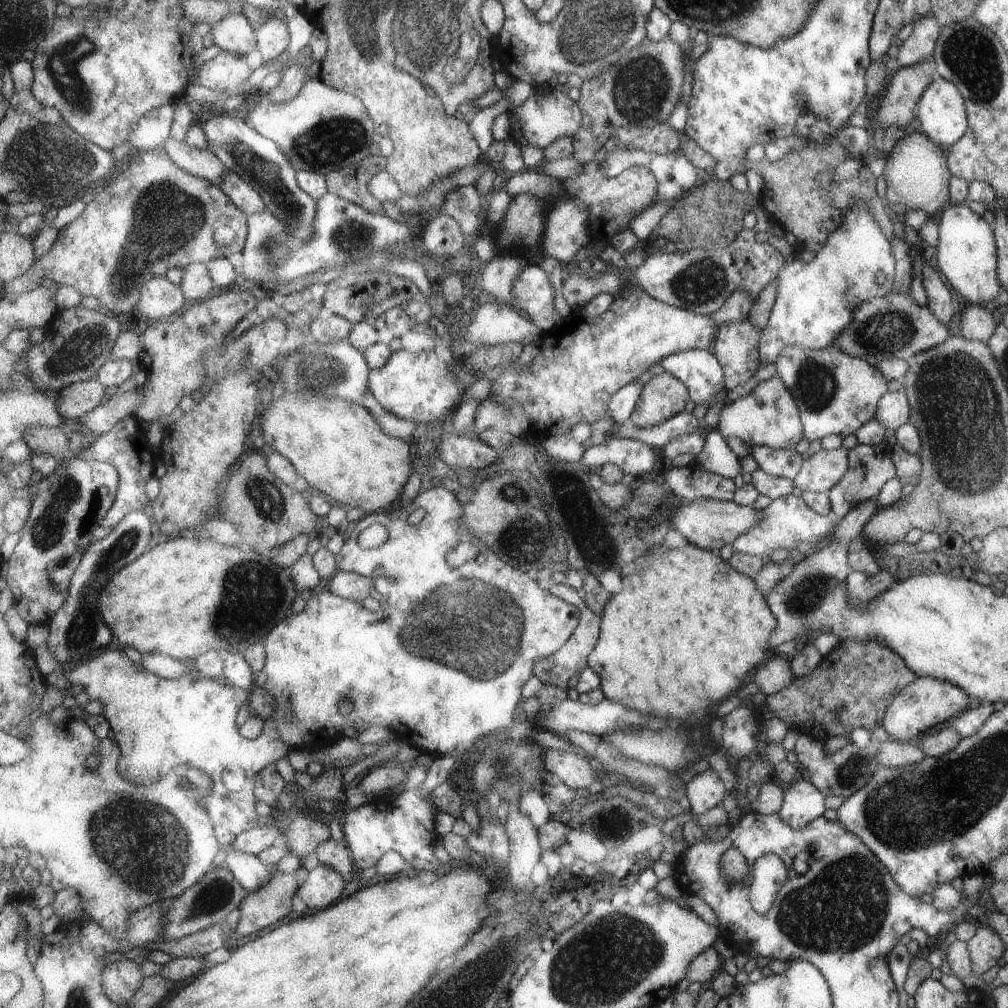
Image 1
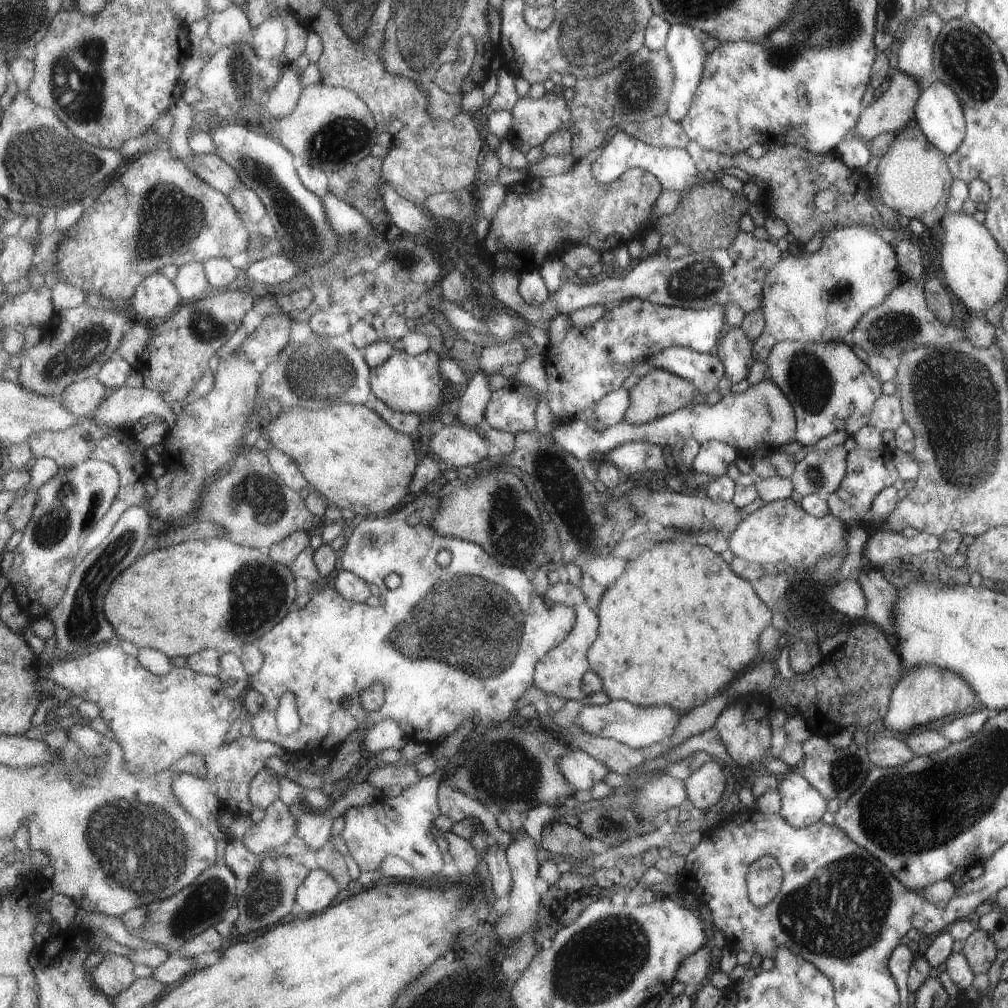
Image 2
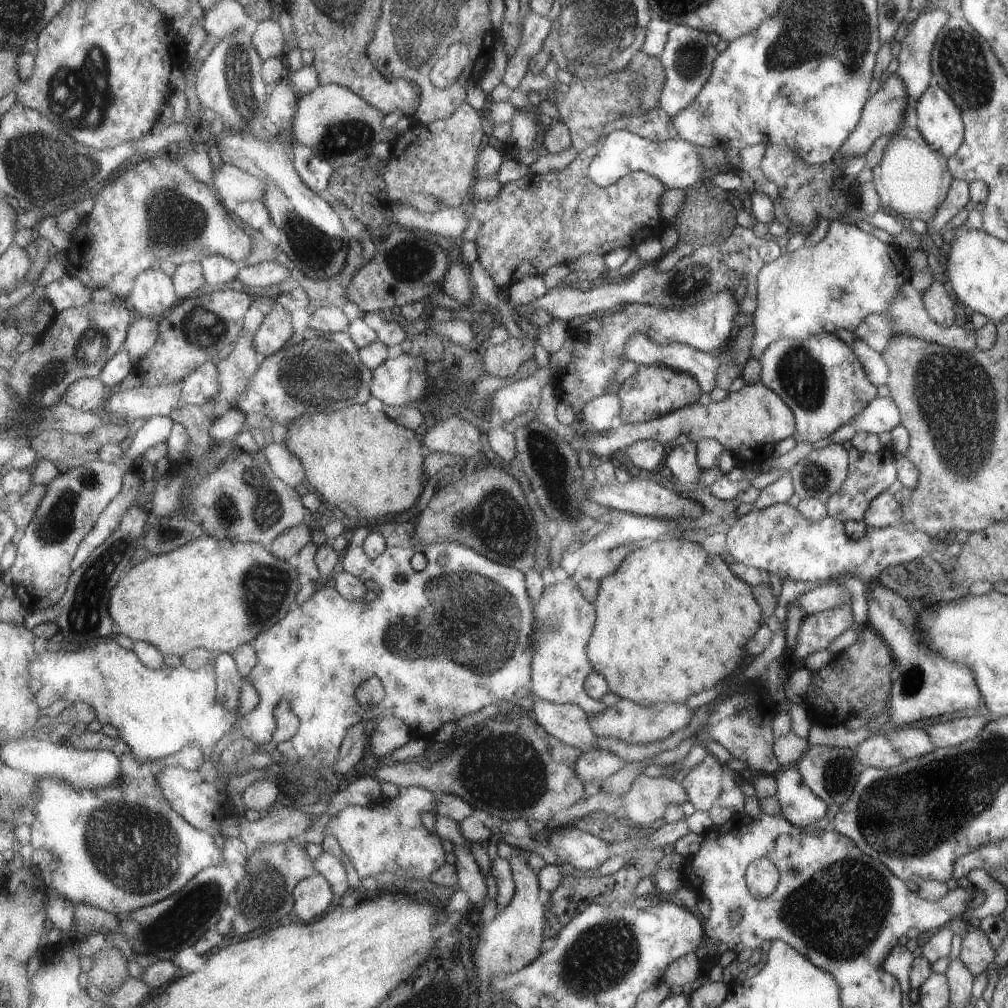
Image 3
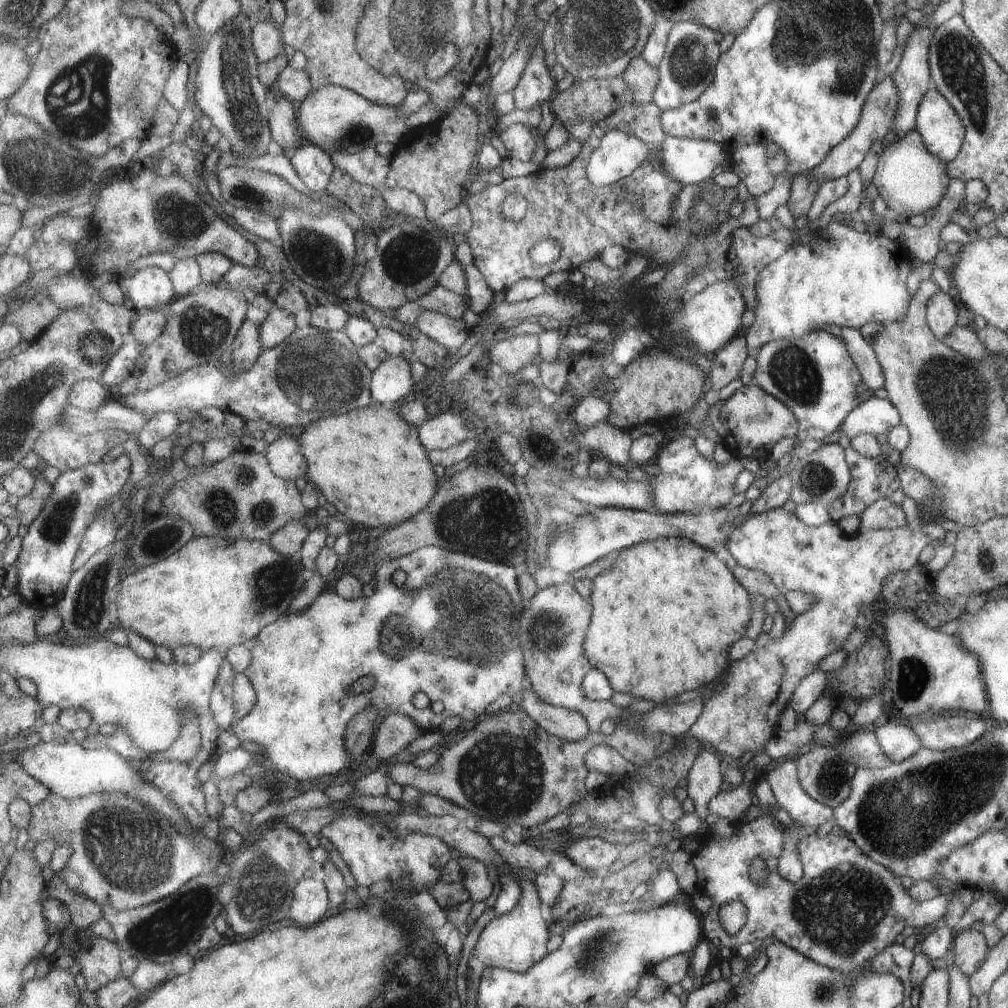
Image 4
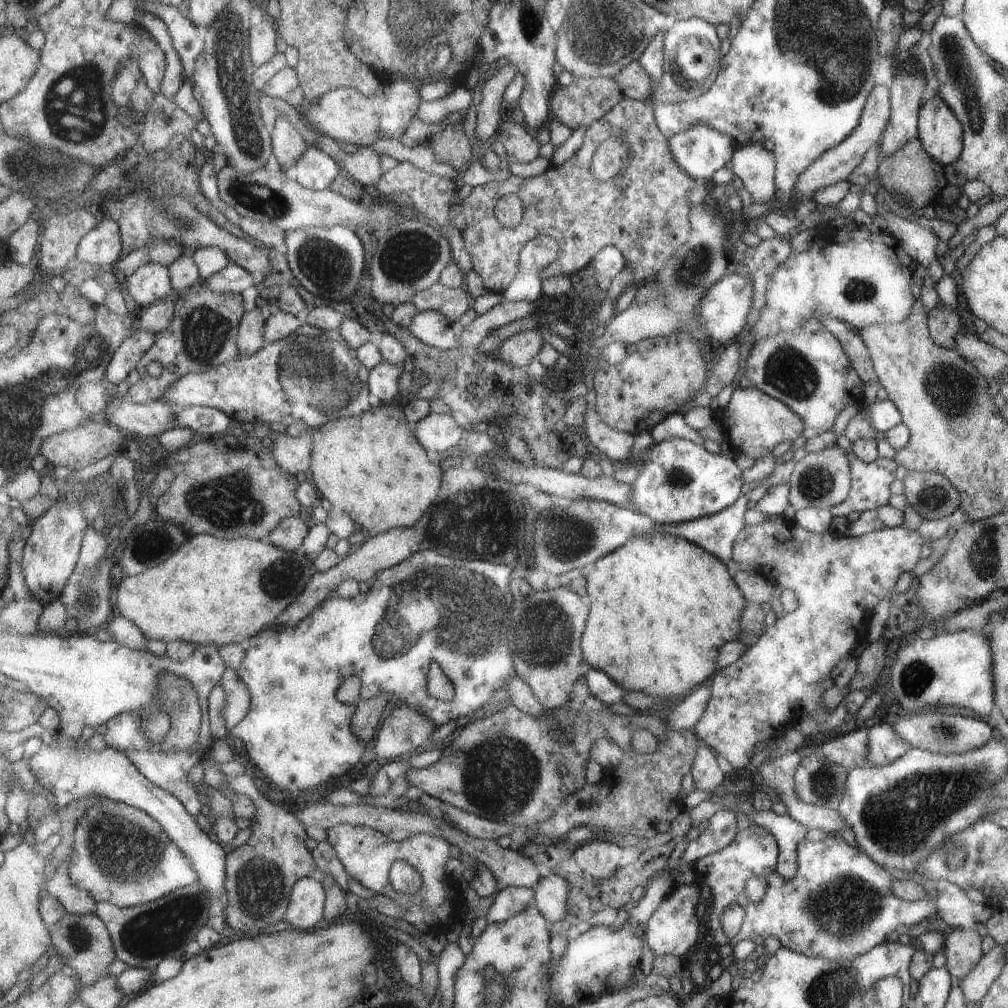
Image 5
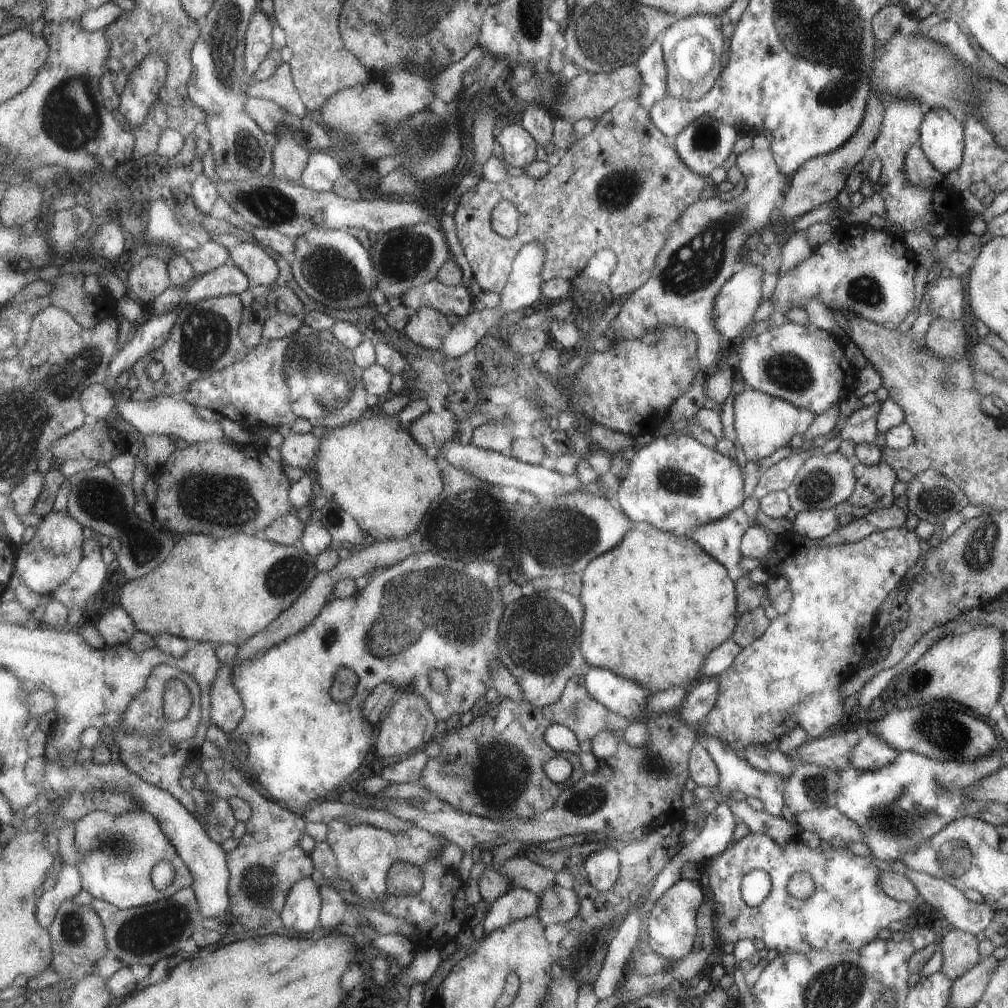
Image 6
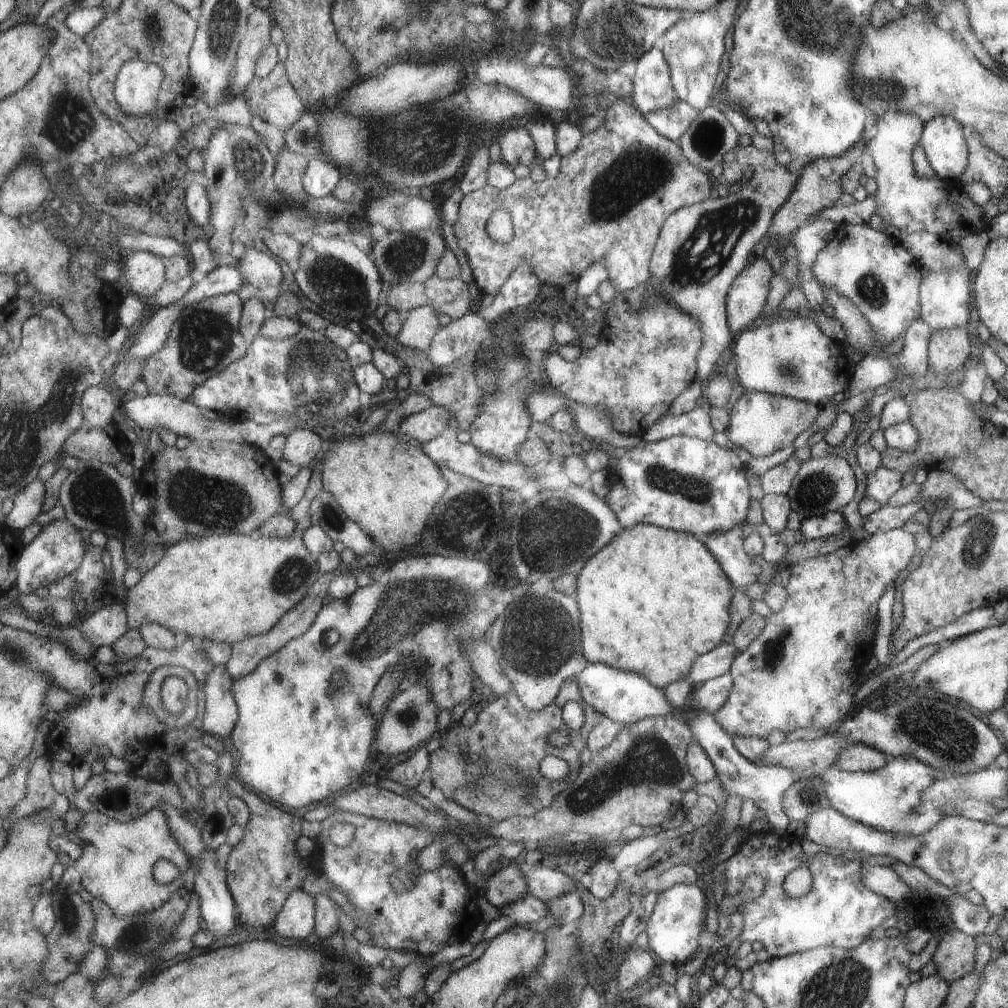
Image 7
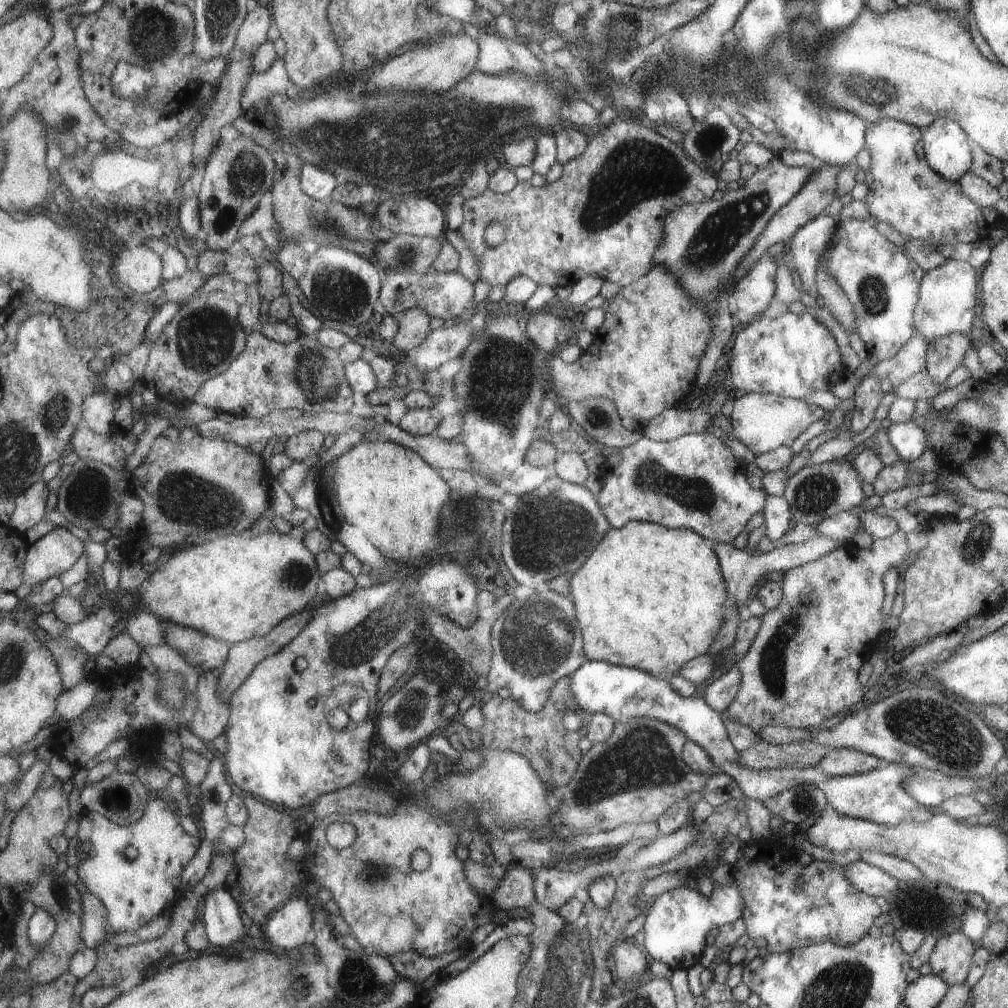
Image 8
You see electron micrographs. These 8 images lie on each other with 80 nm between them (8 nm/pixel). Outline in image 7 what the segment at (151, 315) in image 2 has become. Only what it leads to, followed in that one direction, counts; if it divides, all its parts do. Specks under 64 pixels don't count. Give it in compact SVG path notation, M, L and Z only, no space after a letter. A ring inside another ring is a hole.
M137 250L134 254L123 254L121 261L127 288L144 300L155 296L167 282L166 258Z

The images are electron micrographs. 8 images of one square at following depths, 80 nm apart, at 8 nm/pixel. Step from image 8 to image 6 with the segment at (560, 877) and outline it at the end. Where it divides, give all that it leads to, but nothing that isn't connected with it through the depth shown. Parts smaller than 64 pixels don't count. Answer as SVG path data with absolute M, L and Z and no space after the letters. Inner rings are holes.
M513 856L506 860L497 871L510 878L517 887L532 890L539 897L548 886L555 884L556 872L533 862L527 856Z

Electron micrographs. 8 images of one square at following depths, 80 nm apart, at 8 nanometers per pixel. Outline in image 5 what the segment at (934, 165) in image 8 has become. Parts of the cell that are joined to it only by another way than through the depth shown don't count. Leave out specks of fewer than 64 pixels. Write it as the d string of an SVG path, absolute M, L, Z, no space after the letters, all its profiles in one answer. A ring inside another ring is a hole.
M938 94L920 106L916 127L916 137L923 152L935 164L944 167L959 156L962 126Z

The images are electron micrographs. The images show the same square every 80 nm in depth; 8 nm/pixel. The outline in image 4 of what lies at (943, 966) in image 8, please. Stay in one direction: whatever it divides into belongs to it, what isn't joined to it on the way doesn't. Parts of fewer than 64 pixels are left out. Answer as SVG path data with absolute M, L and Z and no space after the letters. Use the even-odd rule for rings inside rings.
M972 928L955 932L949 949L952 948L955 956L951 966L962 970L967 976L981 966L988 953L988 946L982 932Z

